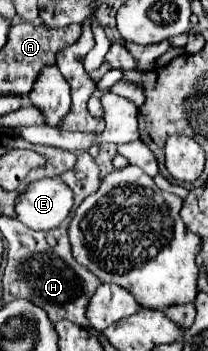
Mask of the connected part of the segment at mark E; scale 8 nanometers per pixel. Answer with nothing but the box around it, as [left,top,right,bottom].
[17,179,73,231]

